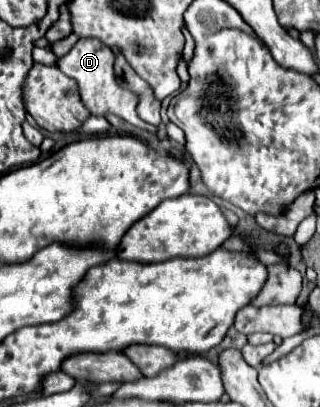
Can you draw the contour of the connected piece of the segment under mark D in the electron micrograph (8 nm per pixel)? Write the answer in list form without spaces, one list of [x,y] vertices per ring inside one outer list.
[[[79,38],[75,42],[75,46],[59,58],[59,70],[63,74],[67,74],[69,78],[73,76],[79,84],[79,92],[81,92],[81,100],[83,104],[91,110],[91,114],[95,116],[105,116],[105,114],[115,114],[123,120],[127,120],[129,124],[137,126],[137,128],[143,128],[143,130],[149,130],[149,132],[155,132],[157,128],[147,124],[147,122],[141,120],[137,116],[137,96],[133,96],[133,92],[121,88],[117,84],[116,74],[114,70],[115,56],[111,54],[111,50],[101,42],[101,40],[95,40],[95,38]]]

